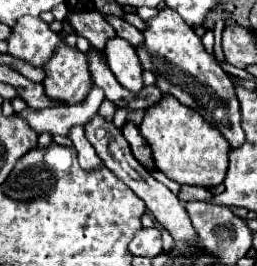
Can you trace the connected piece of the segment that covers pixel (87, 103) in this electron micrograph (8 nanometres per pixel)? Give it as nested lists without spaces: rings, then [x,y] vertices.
[[[93,87],[93,91],[87,95],[87,99],[79,105],[57,105],[49,109],[35,111],[31,107],[17,113],[37,135],[49,133],[55,135],[69,135],[69,131],[77,125],[87,125],[99,111],[101,101],[105,99],[103,91],[99,87]]]

